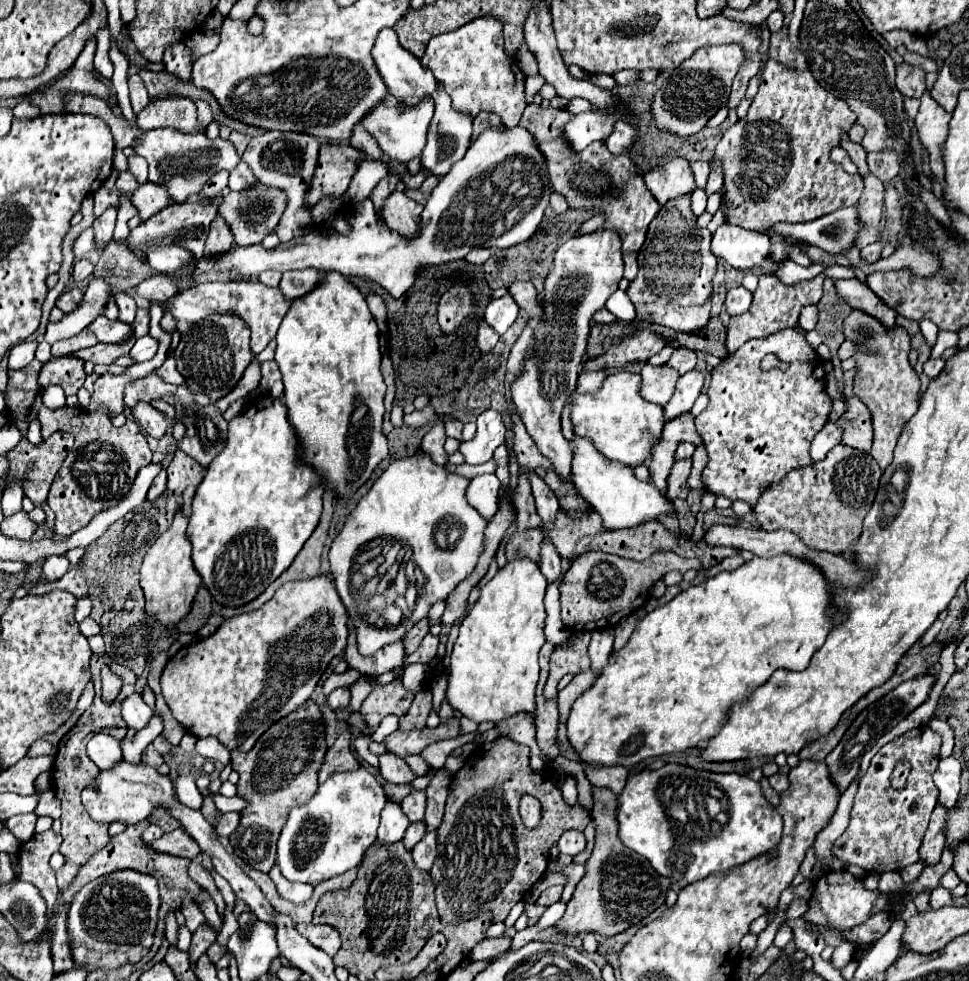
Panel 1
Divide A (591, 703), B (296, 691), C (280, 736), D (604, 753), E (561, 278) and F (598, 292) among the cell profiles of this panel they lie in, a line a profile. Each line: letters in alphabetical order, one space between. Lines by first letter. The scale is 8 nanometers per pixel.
A D
B
C
E F

